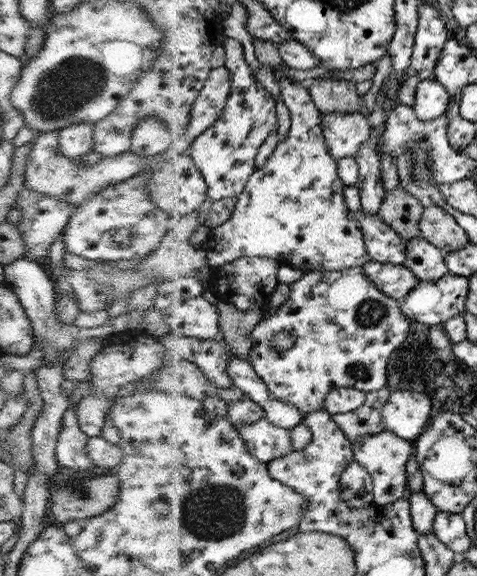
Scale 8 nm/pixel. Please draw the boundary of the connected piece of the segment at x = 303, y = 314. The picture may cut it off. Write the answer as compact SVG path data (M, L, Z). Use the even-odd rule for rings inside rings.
M364 266L341 271L309 271L303 279L292 284L291 299L287 305L277 313L265 315L263 322L255 328L250 360L270 386L273 396L296 405L306 418L314 411L326 409L326 399L334 389L355 387L369 393L387 388L390 384L391 356L414 331L413 321L402 308L402 302L383 293ZM282 331L290 331L297 336L293 349L279 351L273 347L275 336Z

